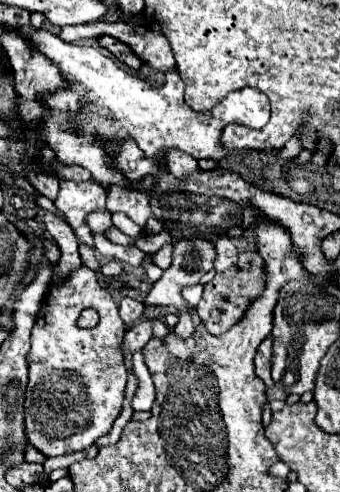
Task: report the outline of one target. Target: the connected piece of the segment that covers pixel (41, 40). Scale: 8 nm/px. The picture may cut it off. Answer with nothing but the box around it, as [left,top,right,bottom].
[22,26,268,246]

